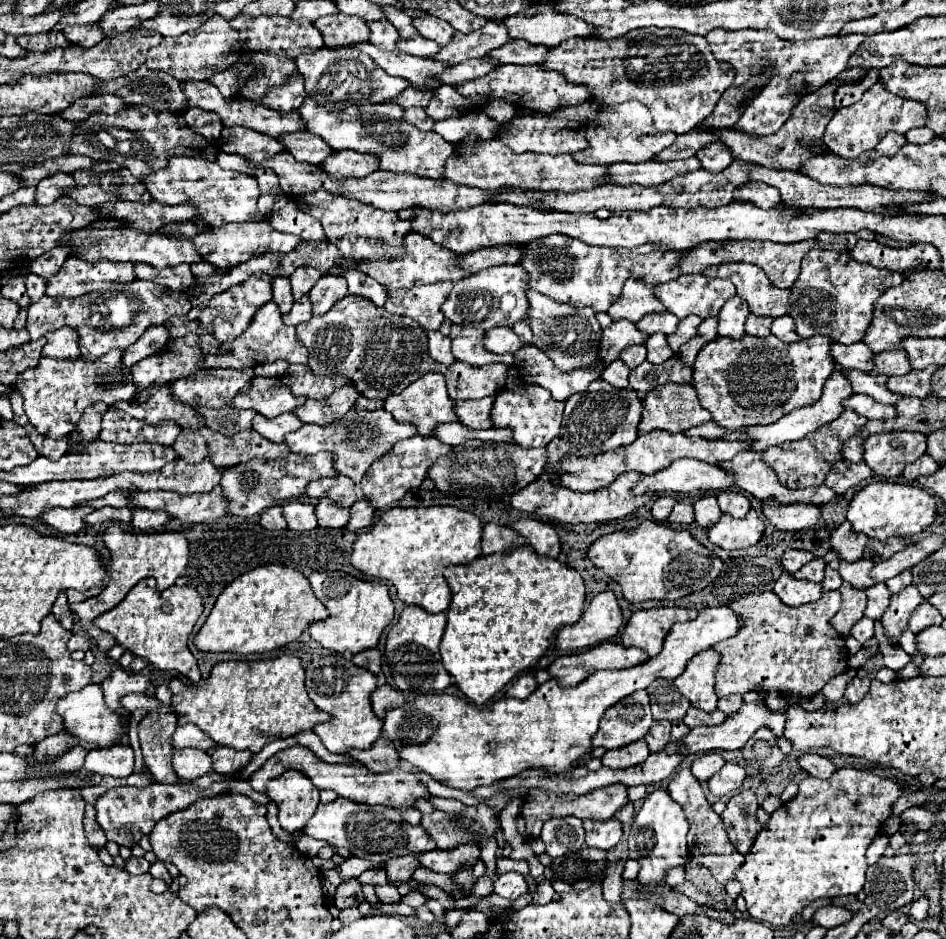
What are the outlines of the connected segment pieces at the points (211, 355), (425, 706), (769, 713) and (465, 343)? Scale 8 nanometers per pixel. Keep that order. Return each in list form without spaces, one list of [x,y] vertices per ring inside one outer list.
[[[273,300],[263,304],[263,308],[253,316],[247,330],[239,338],[235,338],[233,342],[219,342],[211,332],[199,328],[197,320],[189,320],[187,316],[171,316],[165,322],[165,328],[169,330],[171,338],[183,338],[191,332],[199,336],[199,348],[205,356],[203,362],[199,364],[203,370],[211,370],[211,368],[243,370],[243,368],[253,368],[257,364],[267,364],[267,362],[275,362],[275,360],[285,360],[289,364],[307,364],[307,348],[301,346],[301,342],[295,334],[295,328],[285,326],[281,322],[281,312]]]
[[[727,606],[703,608],[695,620],[673,626],[663,650],[639,666],[627,670],[599,670],[575,688],[563,688],[551,678],[525,700],[501,698],[487,708],[471,706],[453,694],[425,694],[413,702],[403,722],[401,708],[389,710],[383,718],[383,736],[395,744],[401,760],[429,774],[433,780],[465,792],[511,778],[529,766],[543,768],[549,774],[567,772],[577,758],[589,752],[591,738],[607,708],[659,678],[675,680],[683,674],[693,656],[735,636],[741,626],[743,620],[739,614]]]
[[[743,704],[735,714],[731,714],[723,724],[719,726],[697,726],[685,736],[683,752],[685,756],[691,754],[705,754],[705,750],[741,750],[747,740],[753,738],[753,734],[759,728],[769,728],[775,736],[781,736],[785,730],[785,710],[771,710],[767,704]]]
[[[451,326],[451,342],[453,342],[453,354],[457,360],[467,362],[471,366],[485,366],[491,362],[503,362],[503,364],[513,364],[513,354],[493,354],[485,348],[483,338],[487,332],[471,328],[471,326]]]

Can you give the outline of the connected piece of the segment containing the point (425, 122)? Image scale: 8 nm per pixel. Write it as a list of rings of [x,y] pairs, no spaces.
[[[407,108],[407,110],[403,110],[403,120],[413,124],[413,126],[419,126],[419,130],[431,130],[433,128],[433,120],[425,114],[423,108]]]

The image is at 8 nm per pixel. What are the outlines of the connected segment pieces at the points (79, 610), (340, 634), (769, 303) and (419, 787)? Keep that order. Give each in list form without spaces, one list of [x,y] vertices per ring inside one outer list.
[[[111,524],[103,534],[103,546],[111,552],[111,564],[109,564],[109,576],[107,586],[103,592],[95,598],[89,598],[79,604],[71,604],[71,610],[77,614],[83,632],[95,642],[95,648],[103,654],[107,654],[117,642],[113,636],[107,636],[103,630],[99,630],[93,620],[101,616],[103,612],[117,606],[127,592],[143,578],[155,578],[157,590],[163,592],[165,588],[173,586],[175,580],[185,572],[187,560],[189,560],[189,544],[183,534],[179,532],[153,532],[153,534],[139,534],[139,532],[125,532],[119,524]]]
[[[313,572],[309,576],[315,596],[329,610],[329,620],[313,622],[309,626],[309,634],[323,648],[335,654],[357,654],[369,648],[375,648],[385,626],[391,624],[395,616],[395,606],[389,596],[389,588],[381,582],[365,582],[341,572]]]
[[[717,264],[703,270],[711,278],[727,278],[735,284],[737,296],[747,302],[749,310],[757,316],[785,316],[789,314],[789,290],[771,286],[769,278],[751,264]]]
[[[293,746],[287,750],[281,750],[277,754],[273,754],[255,774],[253,774],[253,790],[257,792],[265,792],[265,784],[271,778],[281,776],[287,770],[299,770],[303,772],[309,780],[313,780],[313,784],[319,790],[335,790],[341,798],[351,798],[353,802],[363,802],[363,804],[383,804],[389,808],[415,808],[415,800],[419,798],[429,798],[429,790],[427,786],[421,784],[421,780],[407,770],[395,768],[391,772],[383,772],[383,774],[371,774],[369,770],[355,766],[355,764],[329,764],[323,762],[321,758],[317,758],[309,748],[303,746]]]

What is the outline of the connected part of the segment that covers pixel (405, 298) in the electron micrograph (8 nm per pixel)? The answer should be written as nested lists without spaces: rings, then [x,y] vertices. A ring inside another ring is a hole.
[[[435,282],[429,286],[415,286],[411,290],[393,290],[387,294],[385,310],[417,320],[423,330],[439,330],[443,318],[441,304],[451,290],[451,282]]]

